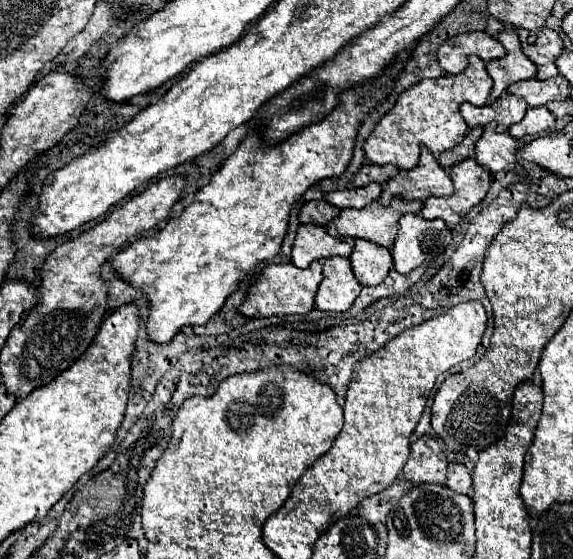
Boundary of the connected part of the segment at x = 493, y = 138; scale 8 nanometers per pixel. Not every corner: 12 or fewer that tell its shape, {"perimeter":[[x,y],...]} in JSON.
{"perimeter":[[484,127],[476,145],[476,161],[498,171],[520,173],[518,141]]}

